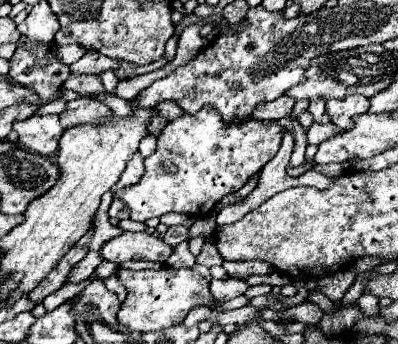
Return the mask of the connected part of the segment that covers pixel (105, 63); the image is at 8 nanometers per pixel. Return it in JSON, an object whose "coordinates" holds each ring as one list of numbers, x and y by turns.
{"coordinates":[[86,51,86,55,82,59,78,59,76,63,70,65,70,73,74,73,74,75,98,75,102,71,116,69,118,65,120,65,120,61,104,57,98,51]]}

